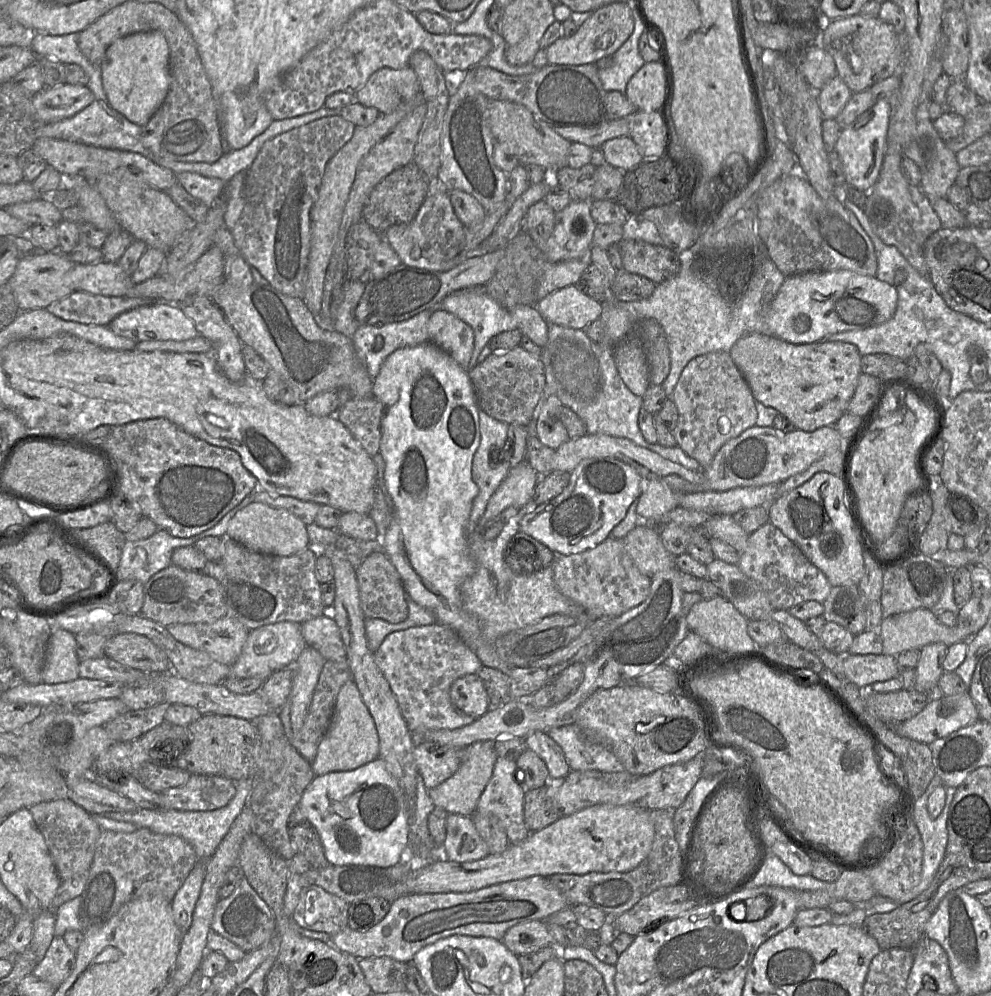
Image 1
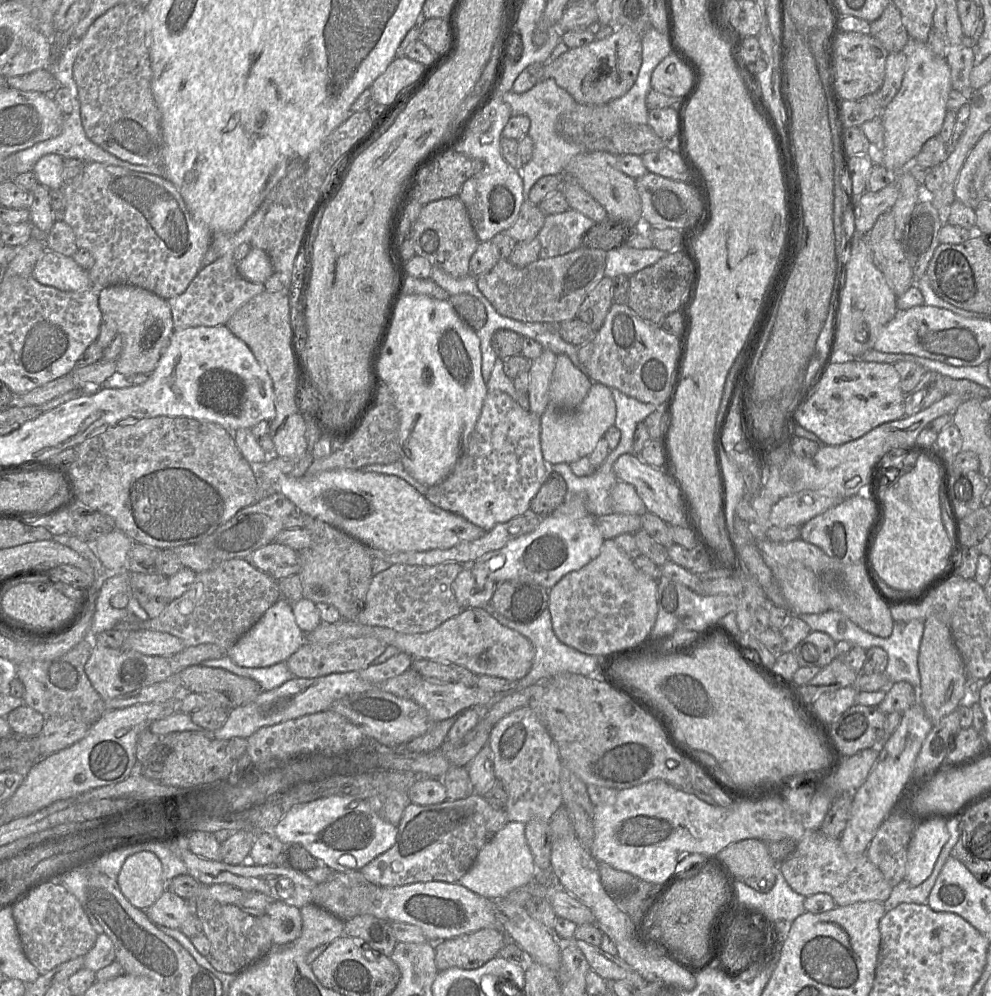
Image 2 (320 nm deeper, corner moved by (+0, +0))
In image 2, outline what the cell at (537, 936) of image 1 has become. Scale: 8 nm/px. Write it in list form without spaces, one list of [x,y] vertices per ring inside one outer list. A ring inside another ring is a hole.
[[[485,928],[449,940],[433,943],[439,972],[449,968],[476,969],[496,957],[507,943],[505,932]]]

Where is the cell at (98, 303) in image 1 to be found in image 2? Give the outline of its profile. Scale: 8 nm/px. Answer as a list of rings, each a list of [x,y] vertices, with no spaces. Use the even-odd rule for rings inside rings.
[[[223,255],[202,267],[182,294],[167,300],[174,331],[196,326],[226,325],[239,308],[265,290],[263,284],[250,282],[239,273],[231,255]]]

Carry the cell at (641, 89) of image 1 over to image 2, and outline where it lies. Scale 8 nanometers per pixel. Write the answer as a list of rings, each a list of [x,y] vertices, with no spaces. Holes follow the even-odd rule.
[[[677,50],[670,51],[654,69],[651,90],[672,98],[682,98],[695,82],[695,72],[690,62]]]

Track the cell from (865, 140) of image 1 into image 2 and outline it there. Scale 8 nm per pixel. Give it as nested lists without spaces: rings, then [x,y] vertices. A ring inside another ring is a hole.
[[[911,41],[906,53],[907,64],[901,88],[880,113],[884,128],[881,165],[892,172],[909,167],[924,143],[939,134],[952,90],[951,71],[945,57],[936,56],[926,43],[914,41]]]

